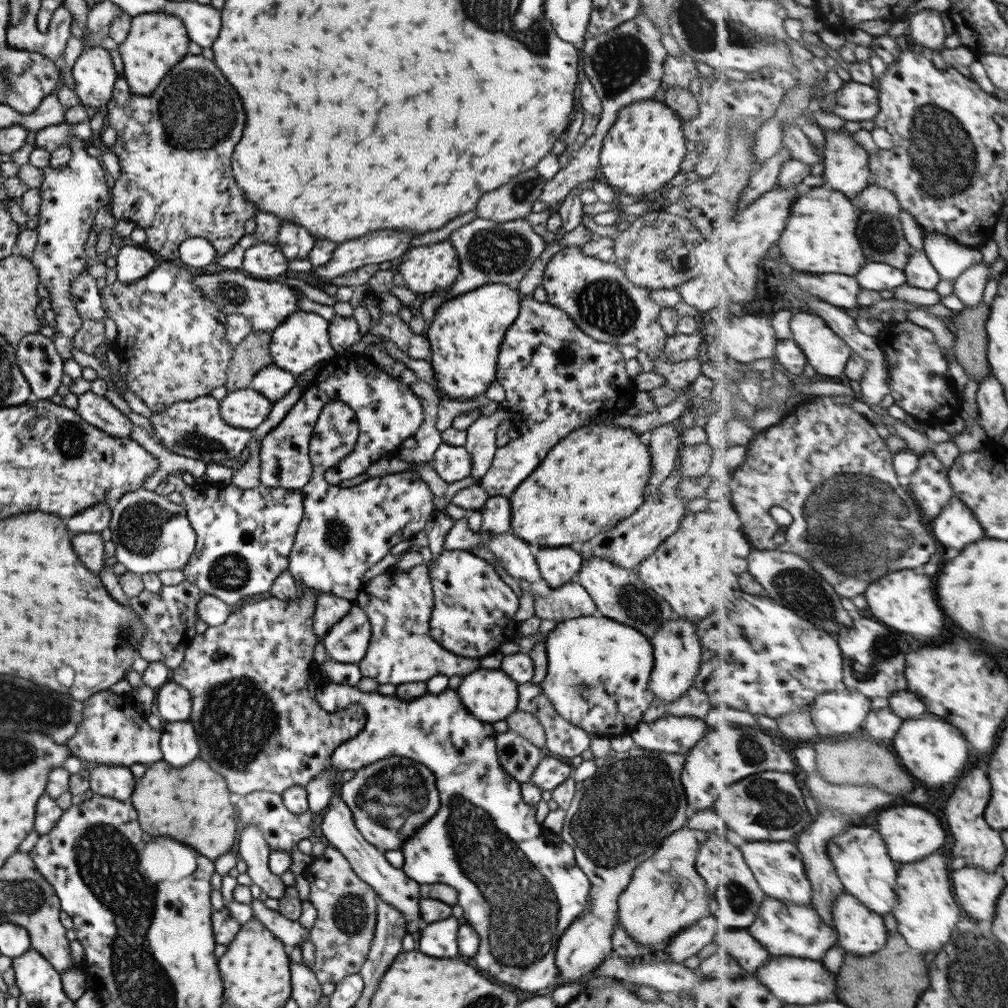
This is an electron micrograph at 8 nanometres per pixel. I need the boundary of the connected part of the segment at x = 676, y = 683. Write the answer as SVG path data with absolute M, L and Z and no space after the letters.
M684 618L668 620L660 626L651 644L655 661L650 675L649 689L654 693L655 698L664 700L666 704L674 702L693 686L697 672L702 667L702 645L697 635L697 628L695 624Z

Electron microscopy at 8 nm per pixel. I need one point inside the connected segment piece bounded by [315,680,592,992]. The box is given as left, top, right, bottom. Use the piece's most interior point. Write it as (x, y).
(519, 885)

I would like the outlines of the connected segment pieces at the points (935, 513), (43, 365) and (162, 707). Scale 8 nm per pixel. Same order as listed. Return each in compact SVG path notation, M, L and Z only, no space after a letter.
M928 452L922 454L919 469L908 481L911 489L914 490L915 498L922 503L926 516L932 521L942 514L942 511L950 504L955 495L950 469L951 467L942 462L942 459L938 458L934 452Z
M40 333L26 335L21 338L16 346L17 361L30 385L33 398L39 400L50 400L57 394L58 389L62 386L63 358L59 355L55 344L51 338L42 336Z
M170 680L156 690L156 704L162 720L166 722L188 721L191 713L191 694Z

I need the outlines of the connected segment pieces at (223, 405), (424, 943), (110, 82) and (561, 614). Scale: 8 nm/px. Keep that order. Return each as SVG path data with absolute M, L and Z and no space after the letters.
M250 388L230 391L220 400L221 417L230 426L254 430L266 420L273 406L268 398Z
M454 916L424 924L420 929L418 950L434 958L458 956L458 926L460 922Z
M100 46L80 54L71 70L80 103L94 108L108 104L117 79L115 63L110 51Z
M572 581L548 594L535 597L534 612L541 620L573 619L593 615L597 611L592 597L579 583Z

